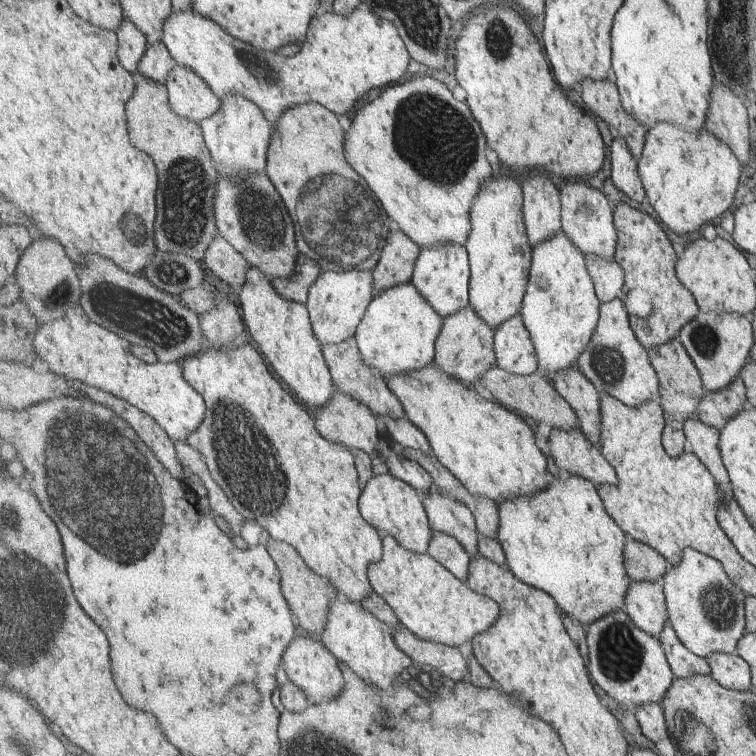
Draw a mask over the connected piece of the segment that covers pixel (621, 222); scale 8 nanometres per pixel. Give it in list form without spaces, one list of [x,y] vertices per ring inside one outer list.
[[[627,202],[616,205],[614,223],[618,228],[615,257],[626,274],[622,299],[625,300],[624,296],[633,289],[641,288],[650,291],[654,302],[653,312],[647,318],[630,314],[631,328],[647,350],[679,338],[682,328],[700,313],[700,306],[692,290],[678,277],[676,267],[679,256],[667,232],[653,216],[633,208]]]

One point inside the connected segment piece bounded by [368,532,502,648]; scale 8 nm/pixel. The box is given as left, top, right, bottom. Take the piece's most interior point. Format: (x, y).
(428, 598)

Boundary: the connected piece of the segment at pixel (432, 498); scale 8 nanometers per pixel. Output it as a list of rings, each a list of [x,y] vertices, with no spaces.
[[[436,486],[424,496],[426,511],[433,531],[456,536],[472,556],[479,555],[480,533],[476,518],[467,503],[442,494]]]

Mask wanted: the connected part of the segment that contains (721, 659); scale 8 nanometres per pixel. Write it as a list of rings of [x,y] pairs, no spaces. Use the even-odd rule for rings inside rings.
[[[712,652],[707,660],[710,661],[712,675],[719,684],[740,691],[754,690],[751,665],[737,652]]]

